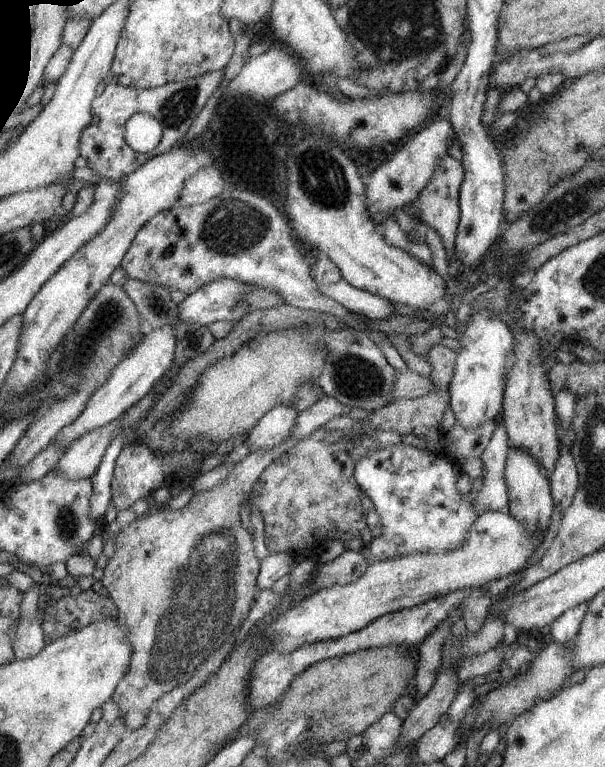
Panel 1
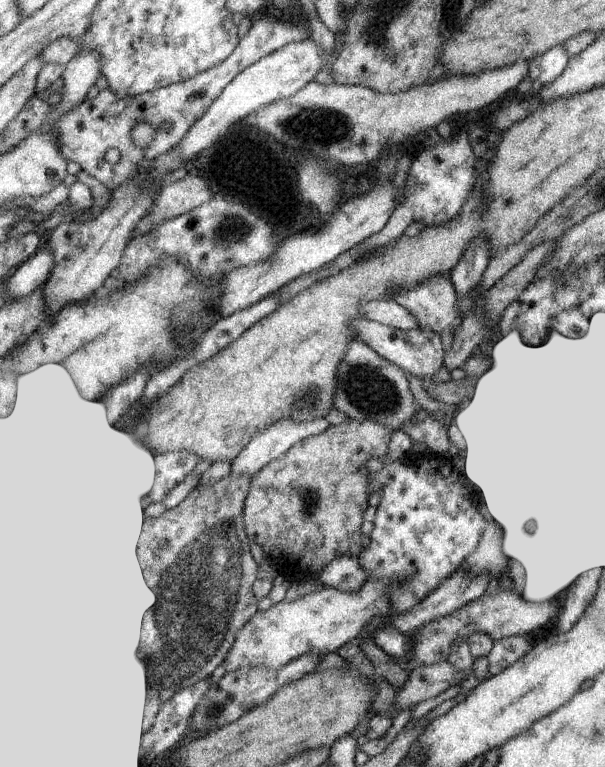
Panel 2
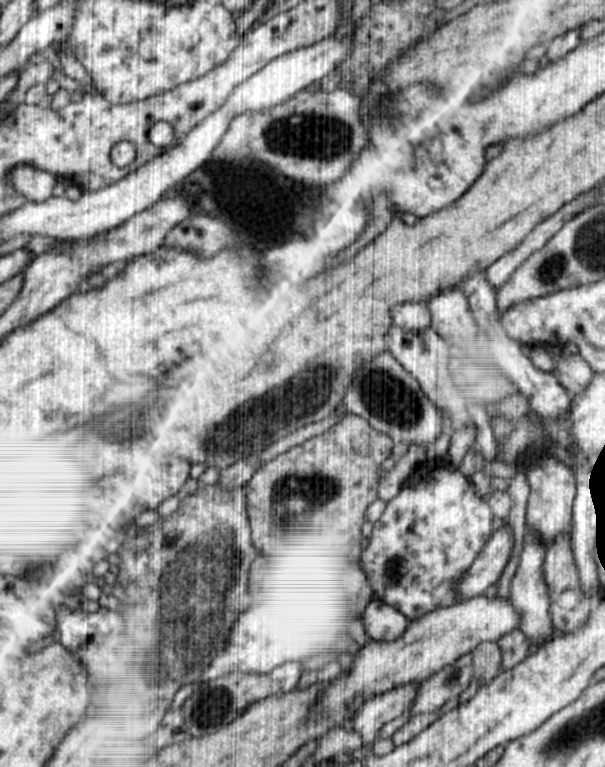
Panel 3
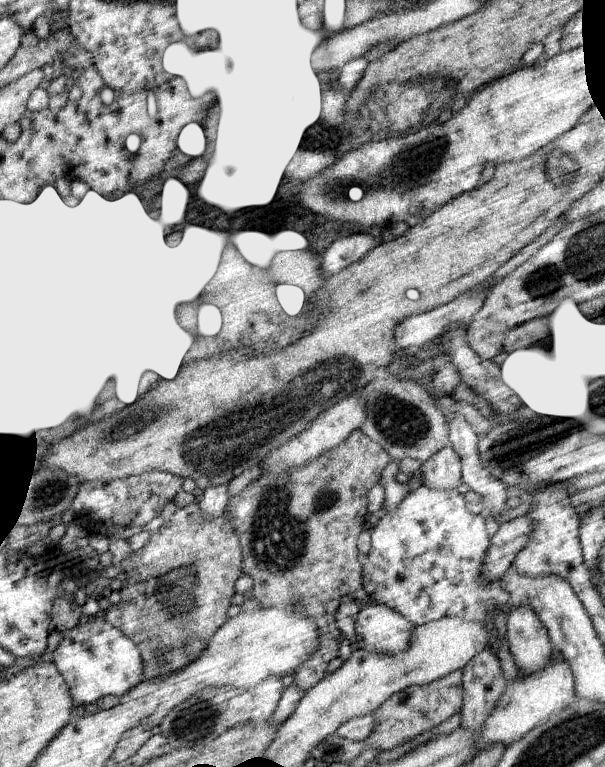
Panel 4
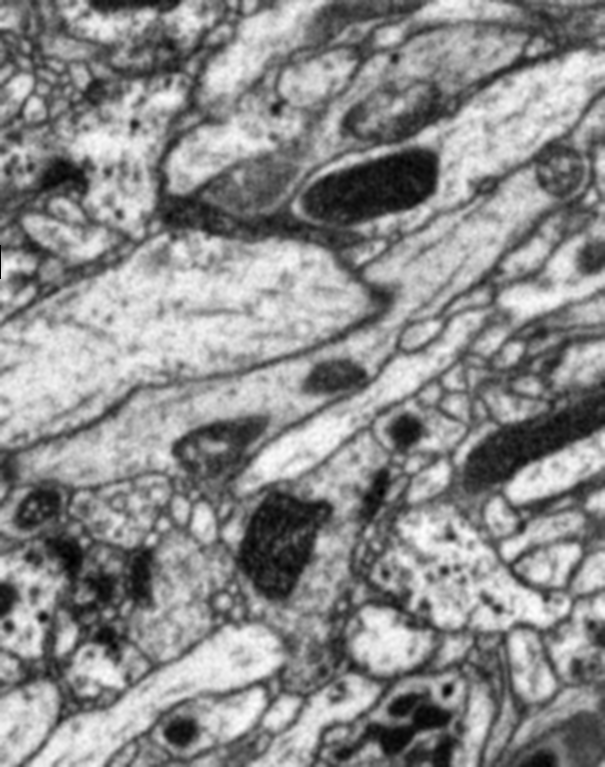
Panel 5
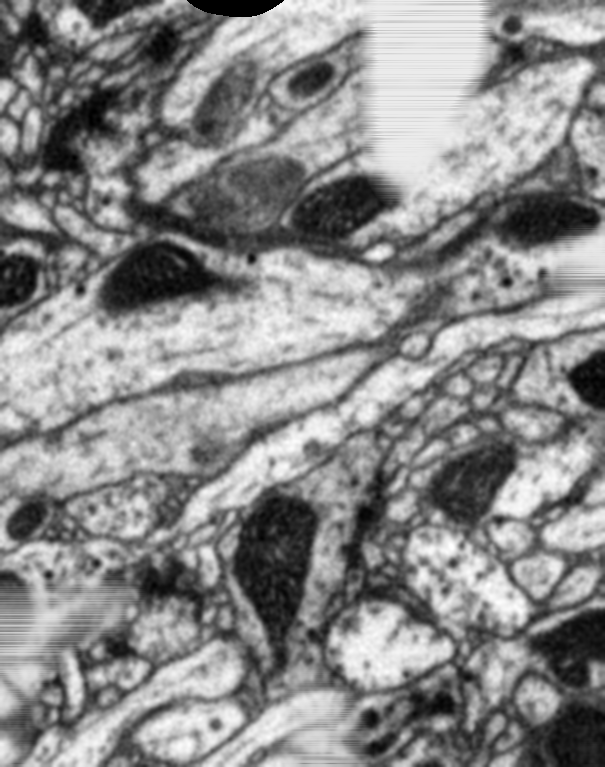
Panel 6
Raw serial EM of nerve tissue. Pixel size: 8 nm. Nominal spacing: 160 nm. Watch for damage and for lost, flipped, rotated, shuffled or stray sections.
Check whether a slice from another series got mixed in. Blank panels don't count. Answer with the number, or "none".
none

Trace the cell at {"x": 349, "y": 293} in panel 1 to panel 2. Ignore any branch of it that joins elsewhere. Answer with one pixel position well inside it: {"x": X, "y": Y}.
{"x": 386, "y": 312}

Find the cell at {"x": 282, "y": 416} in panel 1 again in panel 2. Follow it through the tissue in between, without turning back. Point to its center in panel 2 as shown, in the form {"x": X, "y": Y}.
{"x": 271, "y": 444}

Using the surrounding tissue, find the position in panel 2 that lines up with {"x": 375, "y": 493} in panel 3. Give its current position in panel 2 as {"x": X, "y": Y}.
{"x": 370, "y": 499}

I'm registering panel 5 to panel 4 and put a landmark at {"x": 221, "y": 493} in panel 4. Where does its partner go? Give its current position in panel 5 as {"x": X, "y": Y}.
{"x": 221, "y": 493}

